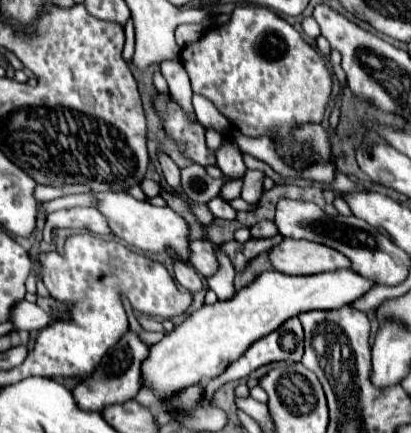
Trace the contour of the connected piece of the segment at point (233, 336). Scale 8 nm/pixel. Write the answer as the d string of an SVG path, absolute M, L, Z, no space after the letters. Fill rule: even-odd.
M351 268L321 272L311 276L285 276L275 270L261 272L251 284L237 290L233 298L211 306L201 306L189 314L171 334L151 346L149 358L143 362L143 382L153 388L159 398L167 398L183 388L217 378L235 362L255 340L277 330L285 320L309 310L337 310L353 304L369 292L375 282Z

